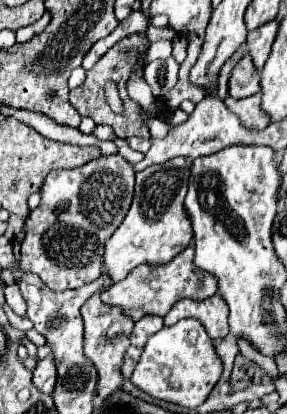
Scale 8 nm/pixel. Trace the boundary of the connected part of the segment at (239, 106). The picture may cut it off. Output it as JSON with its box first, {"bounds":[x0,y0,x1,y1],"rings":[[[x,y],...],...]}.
{"bounds":[225,92,269,128],"rings":[[[257,92],[255,96],[249,96],[249,98],[241,98],[241,100],[225,98],[225,104],[249,128],[265,128],[269,124],[269,116],[265,116],[265,112],[261,112],[261,92]]]}

